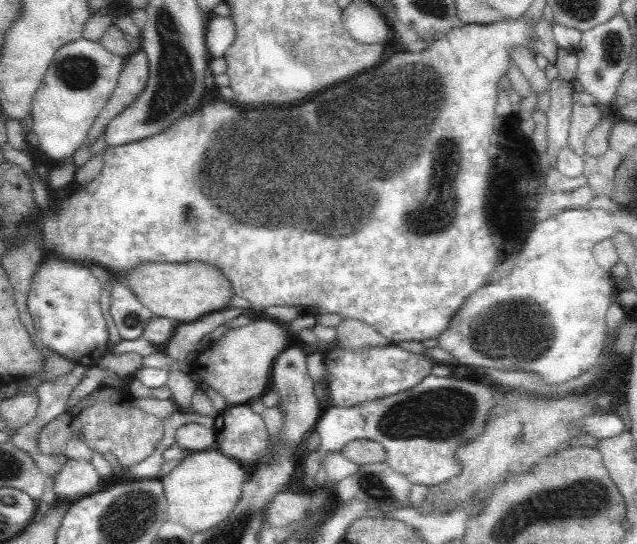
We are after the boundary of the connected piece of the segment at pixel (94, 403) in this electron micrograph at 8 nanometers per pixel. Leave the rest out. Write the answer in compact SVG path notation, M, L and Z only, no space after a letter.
M100 385L99 389L90 395L74 400L74 404L68 403L64 412L47 422L38 433L37 445L40 452L47 455L64 455L70 436L77 434L93 452L114 455L124 470L142 462L160 444L164 436L164 421L140 410L134 405L134 399L126 390L117 392Z

